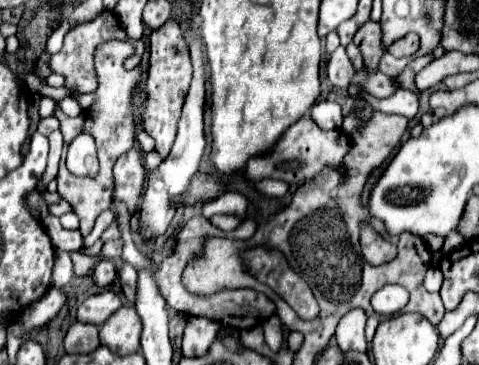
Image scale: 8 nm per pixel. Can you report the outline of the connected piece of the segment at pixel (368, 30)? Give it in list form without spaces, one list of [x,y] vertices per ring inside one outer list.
[[[368,21],[364,23],[356,37],[354,37],[354,43],[358,45],[358,49],[362,51],[362,57],[364,57],[364,67],[370,71],[370,73],[376,73],[378,71],[378,61],[380,57],[384,55],[384,43],[382,43],[382,33],[380,33],[380,23],[376,21]]]

